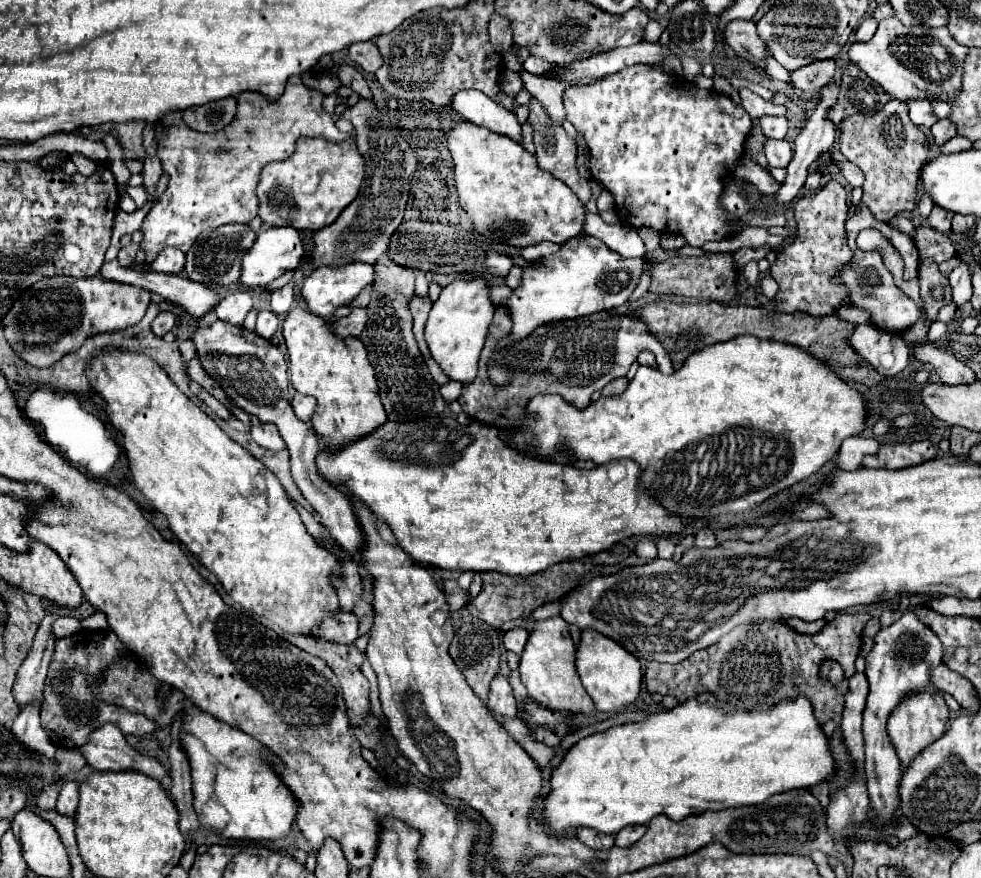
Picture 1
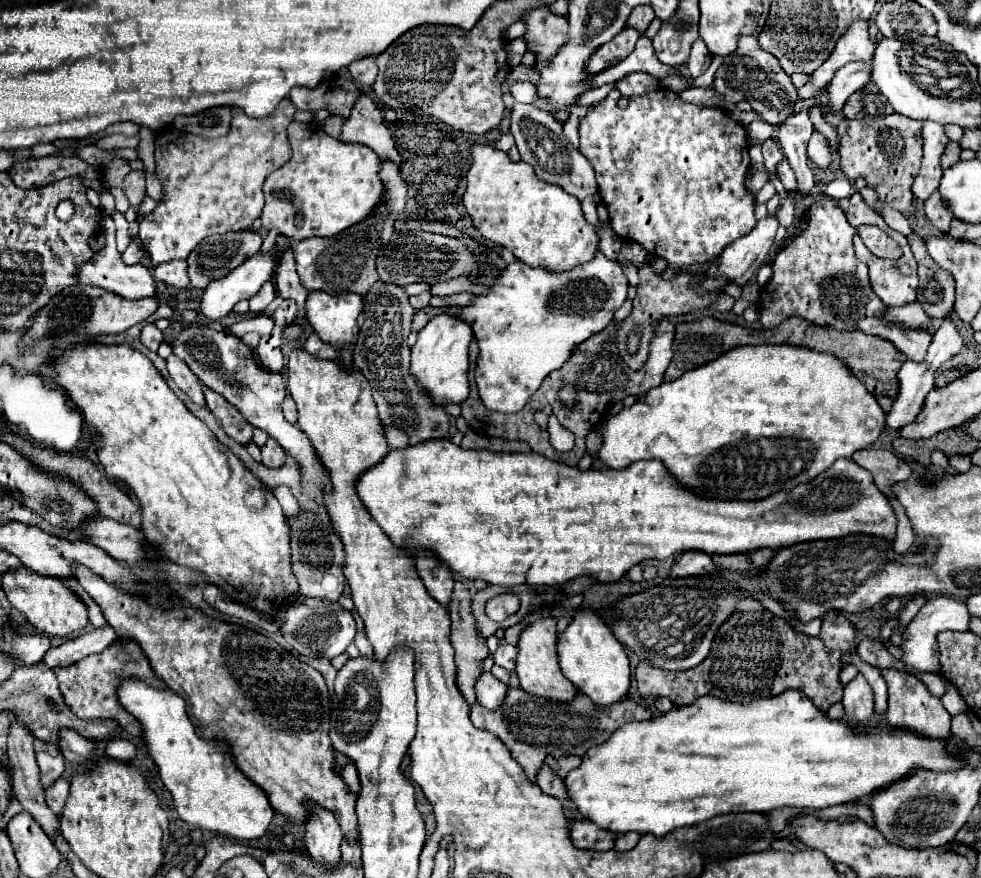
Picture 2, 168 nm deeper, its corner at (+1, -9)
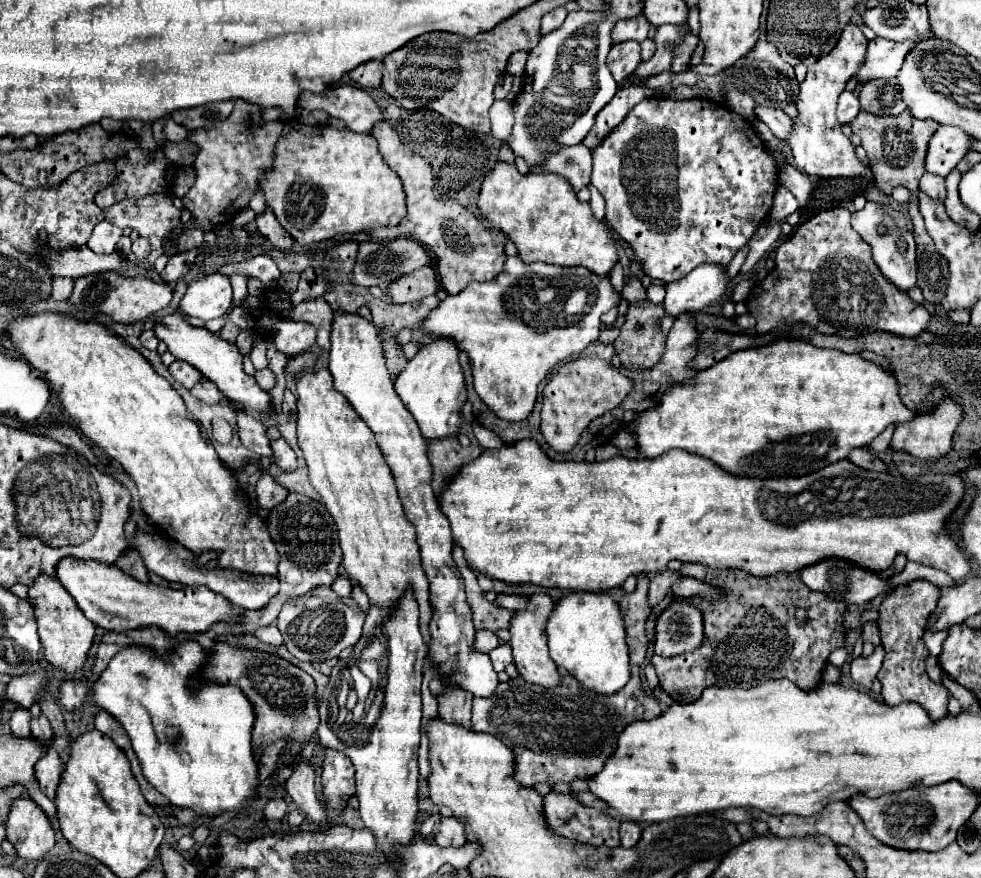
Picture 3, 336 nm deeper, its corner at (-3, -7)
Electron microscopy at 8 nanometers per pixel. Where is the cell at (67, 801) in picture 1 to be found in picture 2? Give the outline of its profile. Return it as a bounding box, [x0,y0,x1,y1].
[46,778,70,816]

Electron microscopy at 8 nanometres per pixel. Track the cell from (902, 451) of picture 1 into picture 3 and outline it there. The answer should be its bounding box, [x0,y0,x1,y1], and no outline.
[848,448,886,472]

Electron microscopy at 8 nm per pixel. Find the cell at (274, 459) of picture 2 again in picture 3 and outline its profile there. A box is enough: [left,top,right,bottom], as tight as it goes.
[270,438,298,472]

